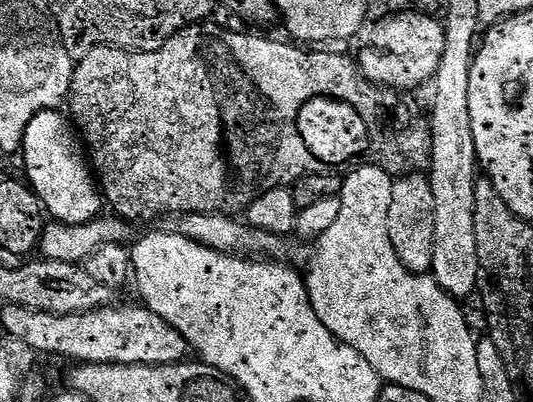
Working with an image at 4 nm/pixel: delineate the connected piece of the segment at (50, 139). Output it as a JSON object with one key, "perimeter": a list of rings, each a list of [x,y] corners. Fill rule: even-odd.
{"perimeter":[[[60,110],[40,112],[32,119],[30,126],[26,126],[22,149],[23,175],[44,205],[45,213],[53,221],[62,224],[88,224],[101,215],[102,193],[81,137],[73,121],[62,113]]]}

